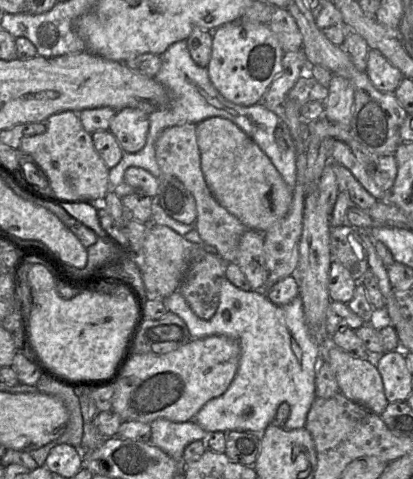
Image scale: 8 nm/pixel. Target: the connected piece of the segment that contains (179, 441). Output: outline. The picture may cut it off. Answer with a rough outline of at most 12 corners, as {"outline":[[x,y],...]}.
{"outline":[[194,420],[150,423],[150,443],[177,463],[185,447],[206,440]]}

